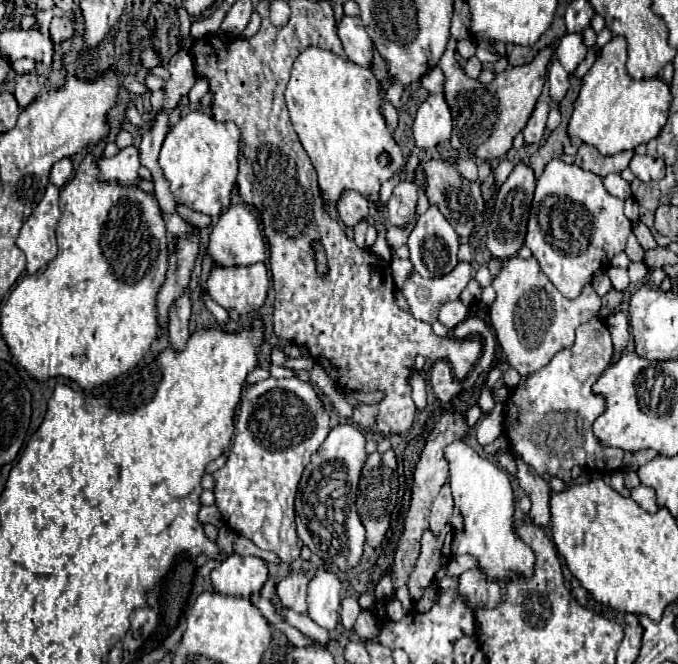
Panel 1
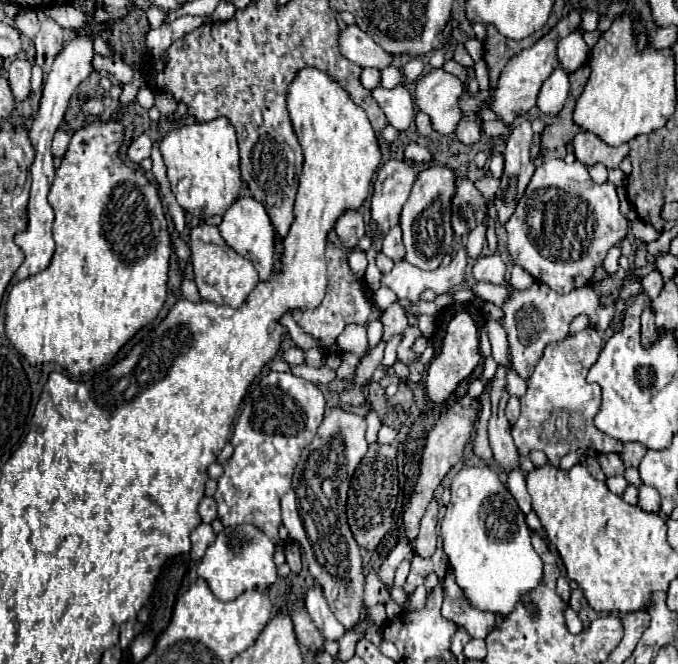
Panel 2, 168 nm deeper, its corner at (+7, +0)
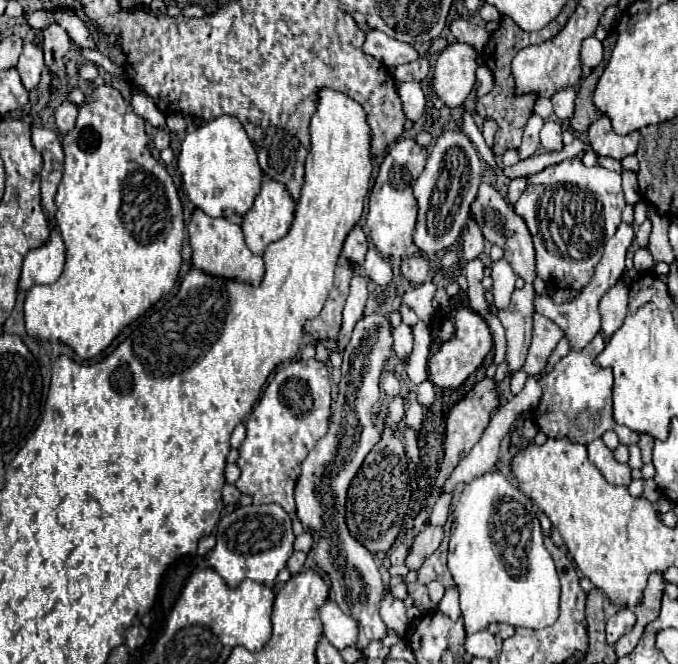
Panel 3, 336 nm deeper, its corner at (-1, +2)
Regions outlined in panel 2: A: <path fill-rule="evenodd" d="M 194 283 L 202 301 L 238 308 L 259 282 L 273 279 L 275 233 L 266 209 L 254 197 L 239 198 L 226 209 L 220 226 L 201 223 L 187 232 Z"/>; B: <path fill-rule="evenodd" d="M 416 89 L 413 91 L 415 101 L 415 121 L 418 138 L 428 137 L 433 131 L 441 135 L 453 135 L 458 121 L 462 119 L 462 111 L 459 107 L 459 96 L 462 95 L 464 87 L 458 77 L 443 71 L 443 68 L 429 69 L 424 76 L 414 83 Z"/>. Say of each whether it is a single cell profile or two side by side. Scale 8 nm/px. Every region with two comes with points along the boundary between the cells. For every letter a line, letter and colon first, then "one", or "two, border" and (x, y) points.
A: two, border (217, 227), (223, 241), (254, 265), (259, 281)
B: two, border (416, 111), (422, 111), (428, 116), (433, 130)

